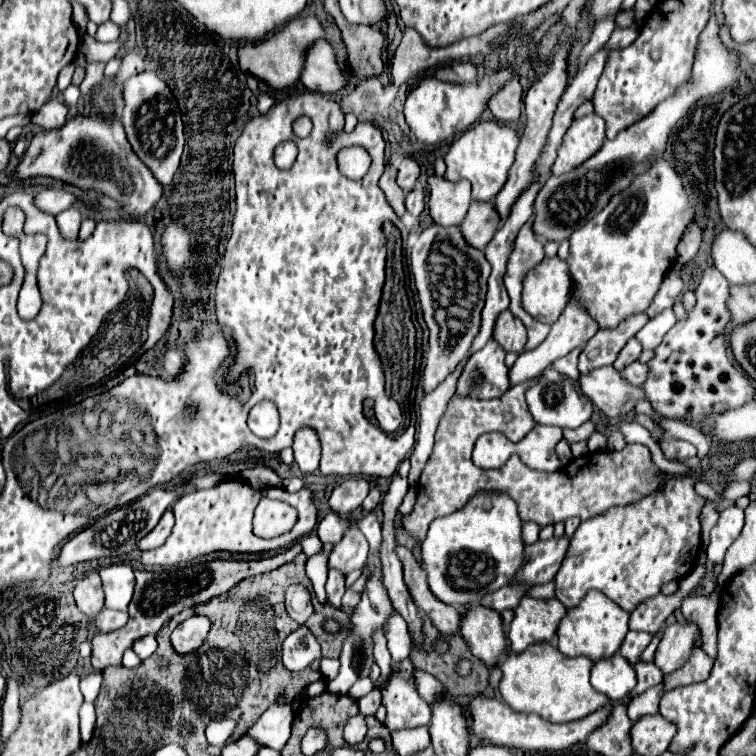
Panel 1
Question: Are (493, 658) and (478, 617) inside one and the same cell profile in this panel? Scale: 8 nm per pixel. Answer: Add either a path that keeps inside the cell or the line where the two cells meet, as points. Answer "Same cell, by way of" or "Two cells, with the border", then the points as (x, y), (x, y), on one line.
Same cell, by way of (491, 657)

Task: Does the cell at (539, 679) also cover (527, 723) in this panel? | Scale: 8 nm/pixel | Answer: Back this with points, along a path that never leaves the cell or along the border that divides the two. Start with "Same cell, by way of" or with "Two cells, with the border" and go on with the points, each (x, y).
Two cells, with the border (498, 696), (502, 701), (509, 704), (515, 712), (538, 714), (545, 720), (554, 723), (574, 722), (611, 704)

